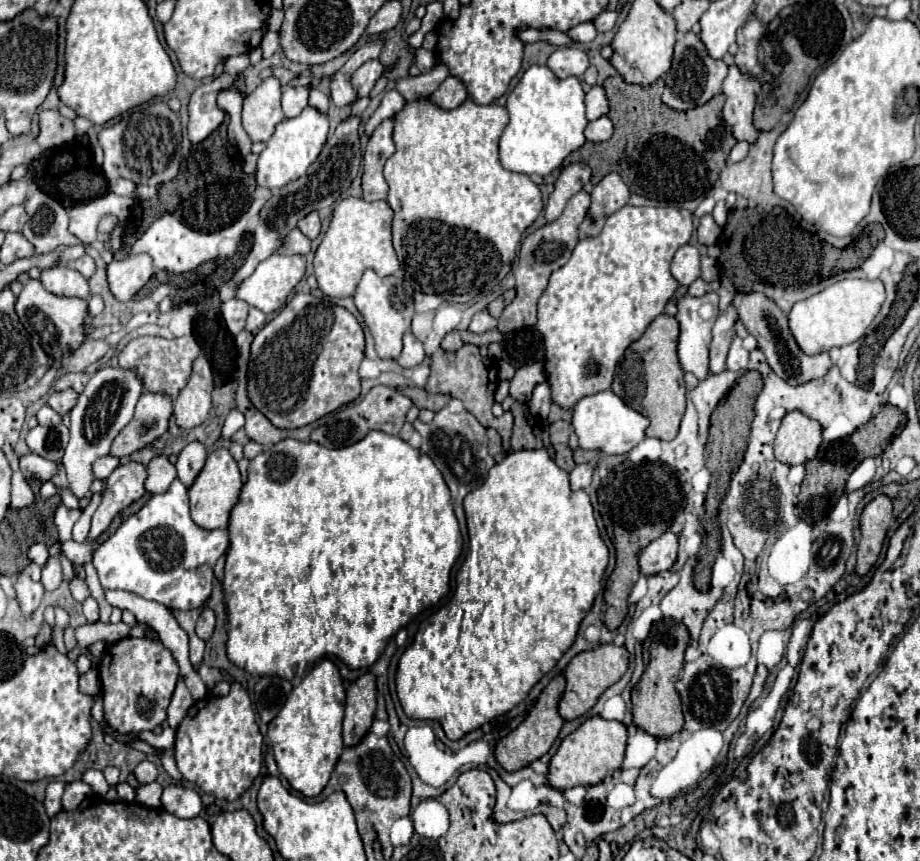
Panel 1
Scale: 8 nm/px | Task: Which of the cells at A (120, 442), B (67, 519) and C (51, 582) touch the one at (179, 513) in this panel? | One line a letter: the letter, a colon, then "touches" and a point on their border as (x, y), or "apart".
A: apart
B: apart
C: apart

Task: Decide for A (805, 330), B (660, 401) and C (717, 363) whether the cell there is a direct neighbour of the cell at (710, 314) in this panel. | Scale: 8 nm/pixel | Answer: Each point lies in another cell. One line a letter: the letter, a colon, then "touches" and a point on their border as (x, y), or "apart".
A: apart
B: touches (677, 344)
C: touches (710, 343)

